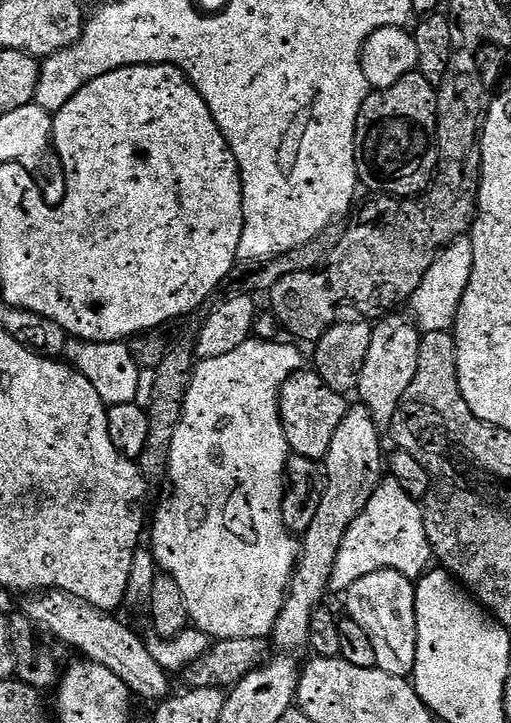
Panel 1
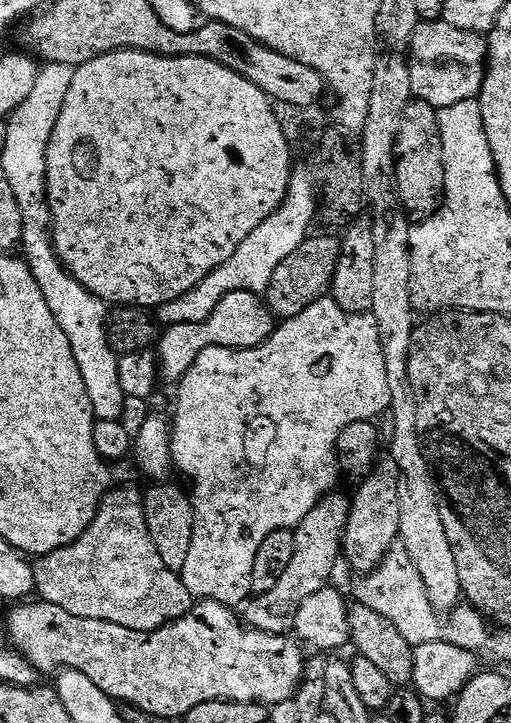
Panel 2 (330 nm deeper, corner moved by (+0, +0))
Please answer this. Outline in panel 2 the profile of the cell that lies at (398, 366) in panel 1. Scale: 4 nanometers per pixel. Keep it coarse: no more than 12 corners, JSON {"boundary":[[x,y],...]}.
{"boundary":[[395,471],[367,473],[342,556],[372,572],[400,535]]}

